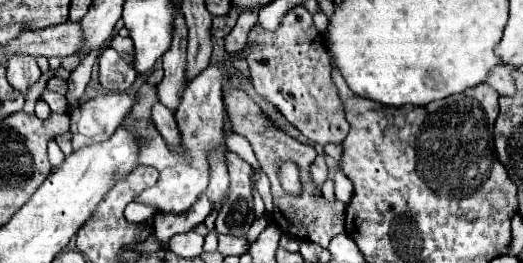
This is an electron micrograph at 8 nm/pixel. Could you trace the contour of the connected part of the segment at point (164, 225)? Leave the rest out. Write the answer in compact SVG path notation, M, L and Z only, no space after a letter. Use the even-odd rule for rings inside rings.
M202 193L198 201L184 213L158 213L154 219L156 237L164 241L176 233L192 231L196 225L200 225L210 215L210 209L212 209L212 201L208 199L206 193Z

